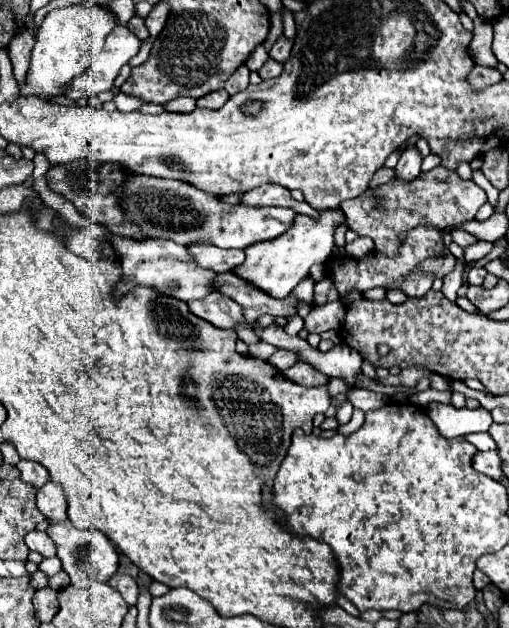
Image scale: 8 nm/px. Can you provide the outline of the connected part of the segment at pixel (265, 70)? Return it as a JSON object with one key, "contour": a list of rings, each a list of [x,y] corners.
{"contour":[[[270,58],[270,60],[258,70],[258,74],[262,76],[262,80],[268,80],[268,78],[276,78],[276,76],[280,76],[282,70],[284,70],[284,64],[280,64],[280,62],[272,62],[272,58]]]}

